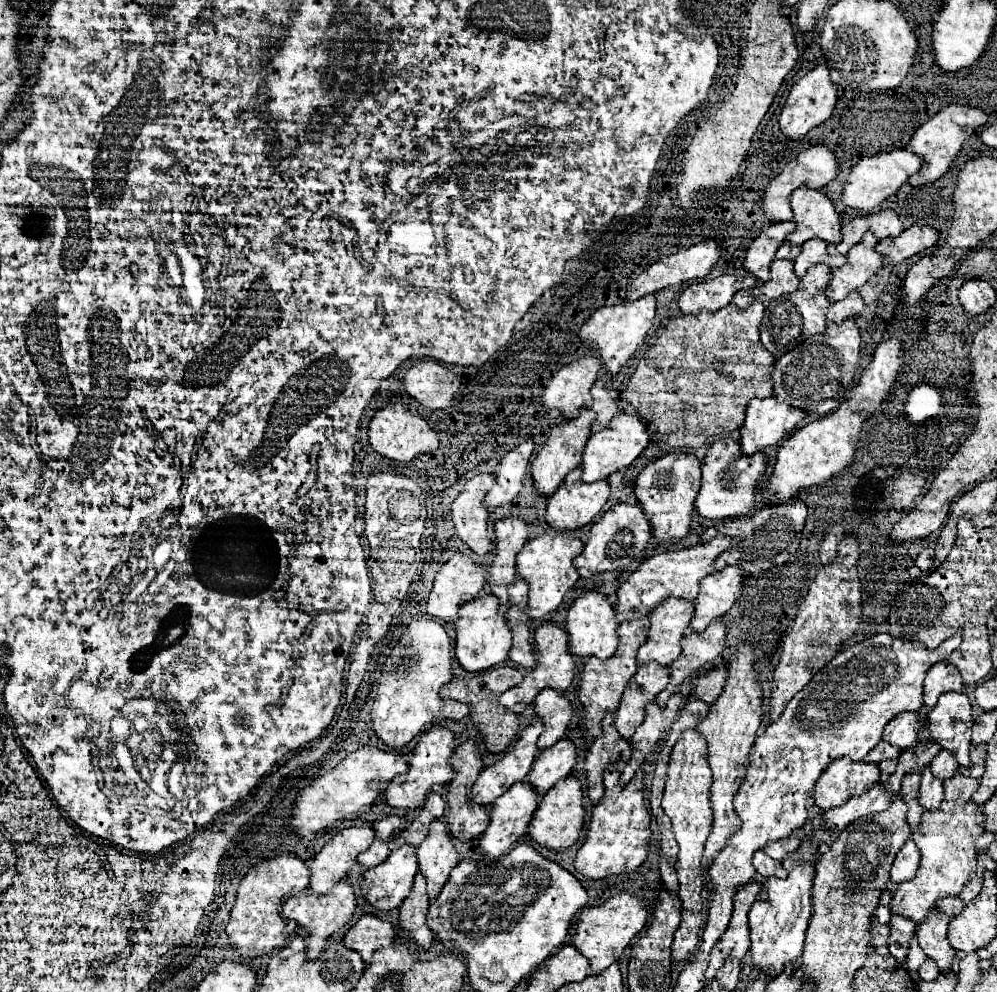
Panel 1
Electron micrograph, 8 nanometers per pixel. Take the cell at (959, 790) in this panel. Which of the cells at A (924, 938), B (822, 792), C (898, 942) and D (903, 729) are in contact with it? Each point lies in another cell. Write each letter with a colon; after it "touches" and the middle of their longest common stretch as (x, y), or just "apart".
A: touches (926, 916)
B: apart
C: touches (904, 916)
D: apart

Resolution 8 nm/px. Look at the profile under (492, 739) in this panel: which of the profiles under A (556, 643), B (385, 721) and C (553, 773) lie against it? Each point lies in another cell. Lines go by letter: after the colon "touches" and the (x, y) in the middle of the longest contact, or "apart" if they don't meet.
A: touches (507, 690)
B: touches (452, 699)
C: apart

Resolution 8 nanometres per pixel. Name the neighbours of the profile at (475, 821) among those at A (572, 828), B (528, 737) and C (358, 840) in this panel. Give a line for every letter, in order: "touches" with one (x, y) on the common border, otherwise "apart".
A: apart
B: touches (470, 792)
C: apart

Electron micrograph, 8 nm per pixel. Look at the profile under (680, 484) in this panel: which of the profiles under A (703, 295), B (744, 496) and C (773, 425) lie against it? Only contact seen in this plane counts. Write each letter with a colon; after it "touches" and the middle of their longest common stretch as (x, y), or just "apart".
A: apart
B: touches (699, 484)
C: apart

